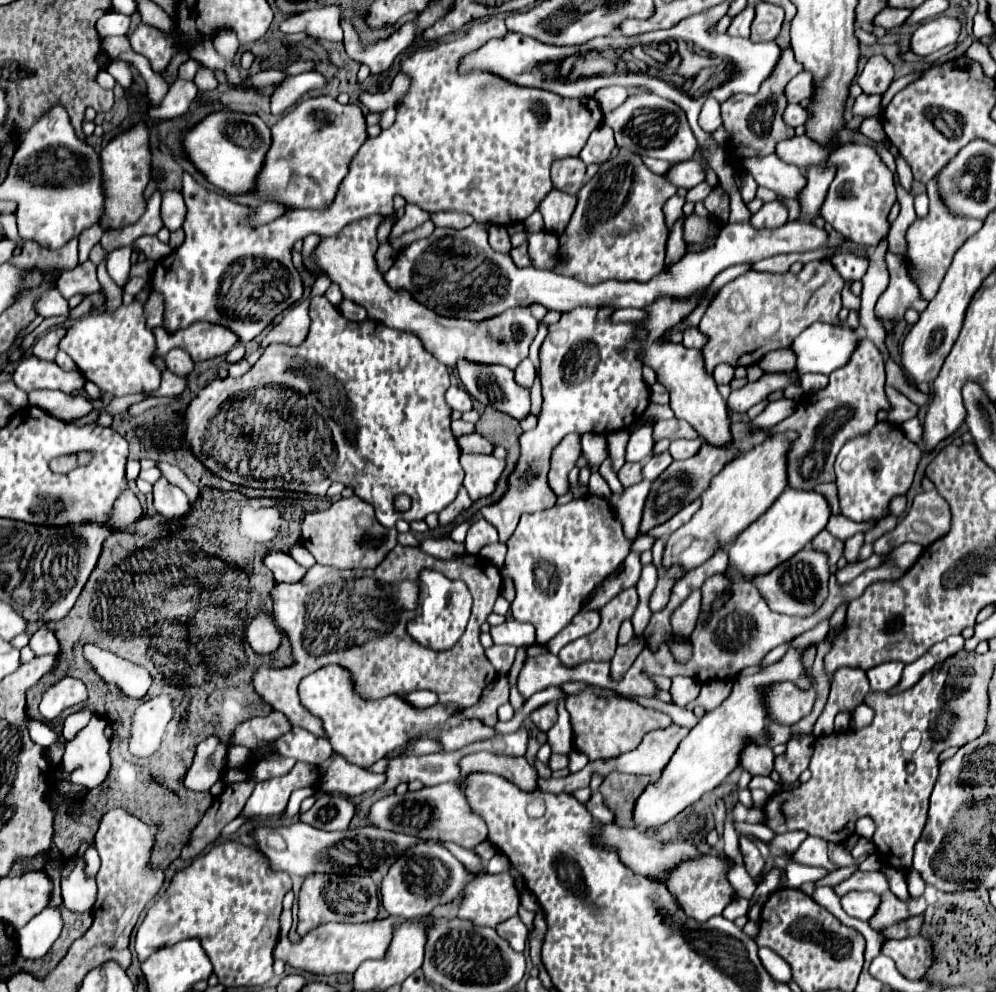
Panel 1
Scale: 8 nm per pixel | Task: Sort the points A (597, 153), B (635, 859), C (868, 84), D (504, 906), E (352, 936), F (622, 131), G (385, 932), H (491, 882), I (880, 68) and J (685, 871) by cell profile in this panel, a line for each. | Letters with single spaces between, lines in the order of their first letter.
A
B
C I
D H
E G
F
J

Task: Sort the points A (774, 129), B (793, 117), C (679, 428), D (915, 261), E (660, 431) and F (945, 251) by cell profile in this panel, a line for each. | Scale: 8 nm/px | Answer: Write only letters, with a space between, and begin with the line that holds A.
A
B
C E
D F

